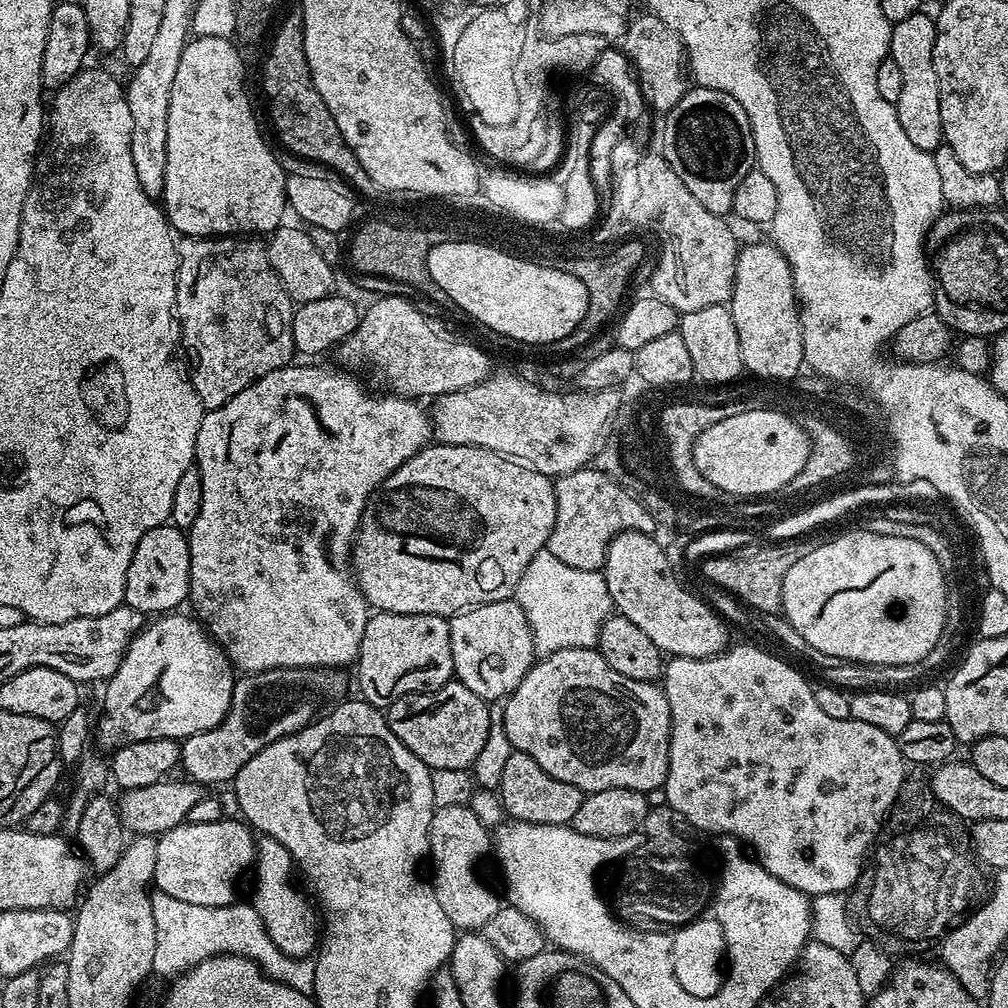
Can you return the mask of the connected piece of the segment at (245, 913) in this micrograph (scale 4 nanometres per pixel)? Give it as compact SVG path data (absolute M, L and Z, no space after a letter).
M159 890L153 891L150 899L154 914L152 971L157 977L175 978L211 956L245 956L247 960L253 960L271 980L282 982L299 992L311 994L314 990L315 963L303 956L291 956L278 950L251 903L193 906L190 902L178 902L178 898L170 898L170 894Z

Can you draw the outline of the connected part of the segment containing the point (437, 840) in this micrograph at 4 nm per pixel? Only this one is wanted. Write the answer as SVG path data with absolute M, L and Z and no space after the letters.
M454 805L445 808L437 807L432 813L430 834L428 835L428 850L430 864L436 871L436 885L434 891L438 898L438 906L446 918L457 930L476 932L483 930L490 917L502 907L502 900L488 889L484 881L484 872L480 867L484 859L489 859L494 848L494 840L490 829L478 822L478 814L470 806Z

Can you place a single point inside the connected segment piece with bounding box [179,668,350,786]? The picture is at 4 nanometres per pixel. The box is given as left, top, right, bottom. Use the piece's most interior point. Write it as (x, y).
(263, 709)

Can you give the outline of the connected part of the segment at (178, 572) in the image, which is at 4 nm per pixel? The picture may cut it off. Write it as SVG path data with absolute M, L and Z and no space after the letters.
M169 522L142 534L138 550L130 562L124 587L124 603L145 614L168 614L188 600L190 582L190 546L185 529Z

